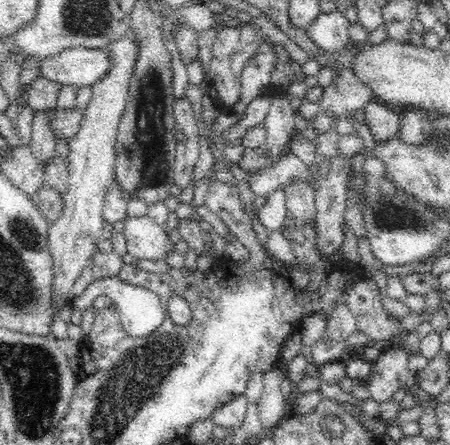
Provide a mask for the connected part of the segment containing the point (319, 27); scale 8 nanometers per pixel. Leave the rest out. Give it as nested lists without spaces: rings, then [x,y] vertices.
[[[335,11],[320,14],[312,24],[309,24],[306,32],[316,46],[324,51],[338,54],[352,43],[350,27],[345,13]]]

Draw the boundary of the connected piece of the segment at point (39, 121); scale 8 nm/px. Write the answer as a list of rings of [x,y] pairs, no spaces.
[[[35,111],[32,121],[32,140],[29,148],[32,154],[45,165],[56,158],[56,140],[49,127],[49,120],[44,111]]]

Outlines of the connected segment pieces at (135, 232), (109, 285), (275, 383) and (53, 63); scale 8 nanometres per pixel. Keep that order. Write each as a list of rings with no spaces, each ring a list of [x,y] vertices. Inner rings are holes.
[[[148,215],[127,217],[123,235],[128,253],[140,260],[166,260],[171,254],[172,242],[163,225],[155,223]]]
[[[118,277],[96,278],[91,285],[84,296],[96,299],[104,295],[112,298],[111,304],[117,308],[123,331],[128,336],[146,337],[164,322],[166,312],[154,290],[124,283]]]
[[[278,366],[263,374],[264,387],[262,396],[257,402],[261,426],[276,426],[290,414],[290,399],[282,396],[280,386],[283,382],[282,372]]]
[[[70,48],[38,61],[42,77],[72,85],[76,90],[92,86],[110,69],[110,53],[106,49]]]

